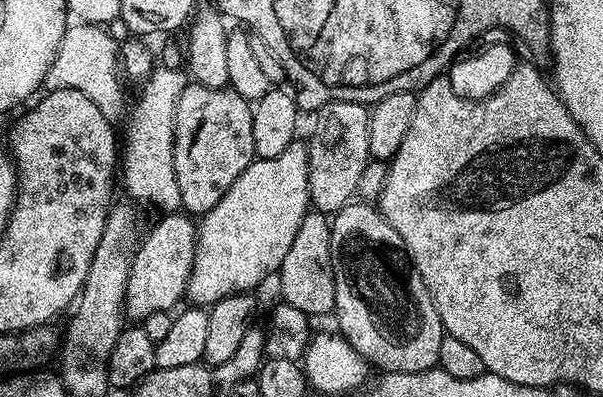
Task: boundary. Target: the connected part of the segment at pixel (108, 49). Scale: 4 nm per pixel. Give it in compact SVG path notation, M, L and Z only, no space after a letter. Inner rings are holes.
M71 22L64 37L60 37L56 55L52 57L52 65L46 74L45 90L55 91L61 87L76 89L84 93L84 97L91 99L100 113L114 121L122 111L121 82L123 83L120 78L120 43L113 40L102 25Z

